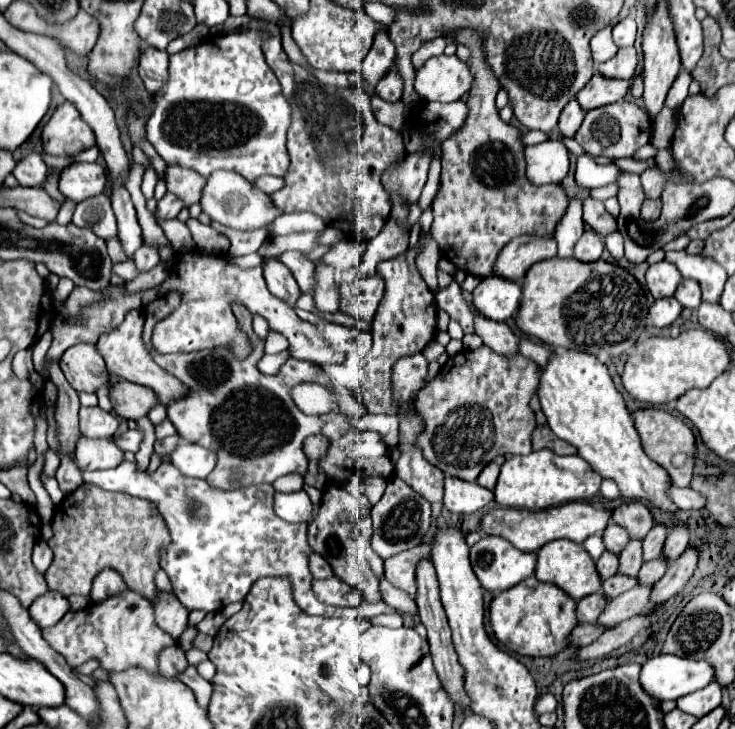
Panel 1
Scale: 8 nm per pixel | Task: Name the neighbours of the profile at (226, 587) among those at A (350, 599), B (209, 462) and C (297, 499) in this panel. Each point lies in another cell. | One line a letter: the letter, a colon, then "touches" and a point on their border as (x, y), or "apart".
A: touches (317, 596)
B: touches (184, 473)
C: touches (280, 517)

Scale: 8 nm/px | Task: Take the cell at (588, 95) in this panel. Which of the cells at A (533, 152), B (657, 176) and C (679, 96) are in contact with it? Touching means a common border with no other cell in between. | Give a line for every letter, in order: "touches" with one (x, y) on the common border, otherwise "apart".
A: apart
B: apart
C: apart

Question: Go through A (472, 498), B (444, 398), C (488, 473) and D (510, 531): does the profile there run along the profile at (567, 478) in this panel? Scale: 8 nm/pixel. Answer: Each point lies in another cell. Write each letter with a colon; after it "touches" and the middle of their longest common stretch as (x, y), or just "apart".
A: touches (494, 496)
B: touches (523, 454)
C: touches (499, 474)
D: touches (540, 509)

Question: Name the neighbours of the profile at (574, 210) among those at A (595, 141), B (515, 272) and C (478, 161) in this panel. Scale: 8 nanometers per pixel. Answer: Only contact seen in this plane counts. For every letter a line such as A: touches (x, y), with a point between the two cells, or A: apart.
A: apart
B: touches (556, 244)
C: touches (562, 217)

